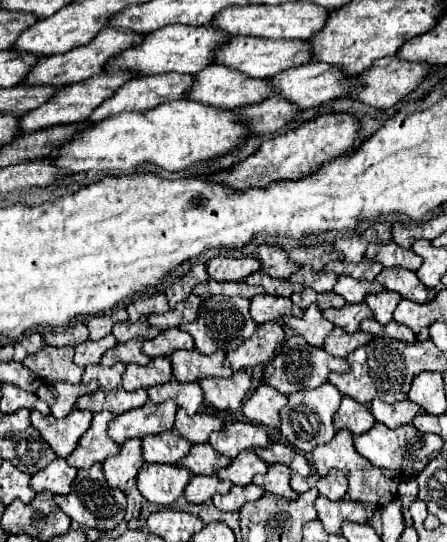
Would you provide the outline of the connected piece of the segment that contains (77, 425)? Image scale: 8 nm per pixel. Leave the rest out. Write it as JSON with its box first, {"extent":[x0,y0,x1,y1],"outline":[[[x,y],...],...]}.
{"extent":[32,409,92,459],"outline":[[[74,409],[64,419],[54,419],[52,415],[32,411],[32,425],[40,431],[40,435],[50,443],[50,447],[54,447],[56,455],[62,459],[66,459],[74,451],[78,439],[88,431],[90,423],[92,423],[90,411]]]}

